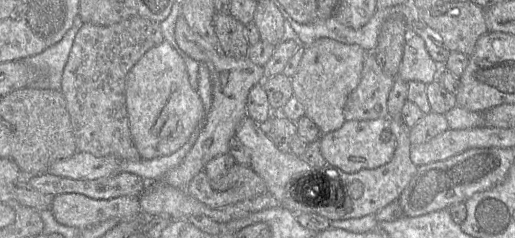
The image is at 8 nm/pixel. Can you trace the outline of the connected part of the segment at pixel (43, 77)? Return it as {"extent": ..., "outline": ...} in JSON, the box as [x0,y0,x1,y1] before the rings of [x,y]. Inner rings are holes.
{"extent":[19,19,86,90],"outline":[[[81,19],[76,20],[73,27],[59,42],[37,55],[19,60],[37,71],[37,81],[33,84],[33,87],[28,88],[60,90],[64,68],[75,37],[84,24],[86,23],[82,22]]]}

